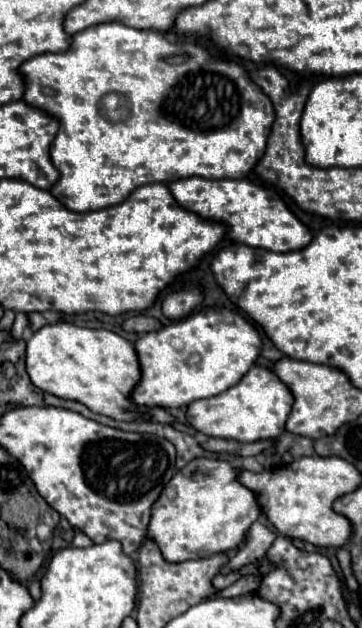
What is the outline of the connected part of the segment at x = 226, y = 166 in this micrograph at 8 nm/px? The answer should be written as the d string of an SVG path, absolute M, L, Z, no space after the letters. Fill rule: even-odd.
M109 22L109 24L97 24L91 26L87 30L81 30L73 36L71 46L67 52L63 54L41 54L35 56L27 62L23 62L21 66L21 74L25 76L25 94L23 100L35 108L45 110L47 114L55 116L59 120L59 132L51 144L51 162L53 166L61 172L57 184L51 188L51 194L59 200L65 202L65 206L73 212L91 212L91 210L101 210L101 208L109 208L109 206L117 206L123 200L129 198L131 192L135 192L139 186L143 184L153 184L153 182L175 182L179 178L189 178L189 176L201 176L201 178L213 178L213 180L221 180L221 178L247 178L251 174L251 170L257 166L257 162L263 158L265 154L265 144L269 138L269 130L271 124L275 120L275 108L269 100L269 96L251 80L251 76L247 74L247 70L231 58L217 58L213 56L205 46L195 44L195 42L169 42L161 32L153 32L153 30L135 30L129 28L125 24L119 22ZM183 54L185 60L179 64L169 64L167 58L169 56L179 56ZM107 92L121 92L123 96L127 96L129 104L131 104L131 114L127 120L123 122L109 122L105 116L101 116L99 110L99 100L103 94Z

